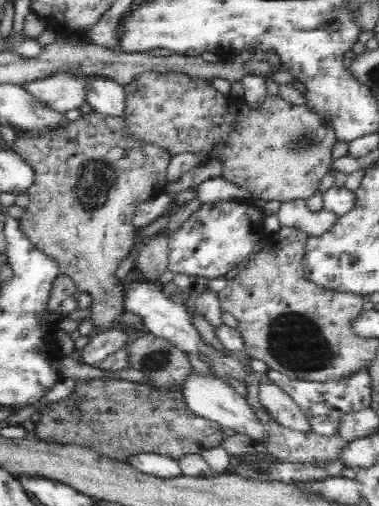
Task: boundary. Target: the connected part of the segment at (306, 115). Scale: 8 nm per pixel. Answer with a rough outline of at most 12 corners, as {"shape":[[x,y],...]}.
{"shape":[[179,70],[122,87],[129,133],[223,161],[254,203],[311,198],[331,117]]}

